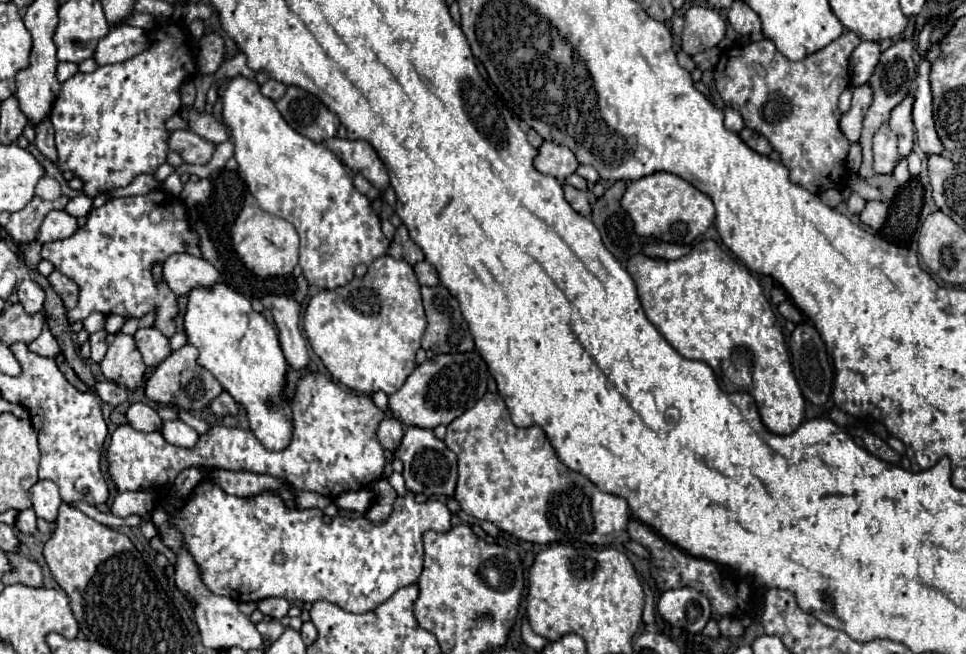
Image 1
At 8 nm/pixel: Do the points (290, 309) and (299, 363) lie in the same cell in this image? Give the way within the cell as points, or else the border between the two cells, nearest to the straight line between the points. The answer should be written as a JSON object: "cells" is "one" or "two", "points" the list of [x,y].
{"cells":"one","points":[[295,336]]}

